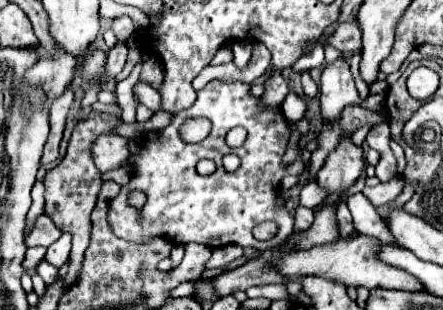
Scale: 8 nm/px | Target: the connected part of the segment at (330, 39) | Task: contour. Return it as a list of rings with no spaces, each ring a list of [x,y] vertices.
[[[340,23],[340,27],[336,27],[332,35],[322,35],[322,37],[318,37],[318,41],[312,41],[312,45],[308,45],[304,49],[304,55],[308,55],[316,45],[322,45],[322,47],[332,45],[334,49],[338,49],[344,55],[356,53],[356,49],[360,49],[360,29],[358,29],[358,23],[354,23],[354,25]]]

